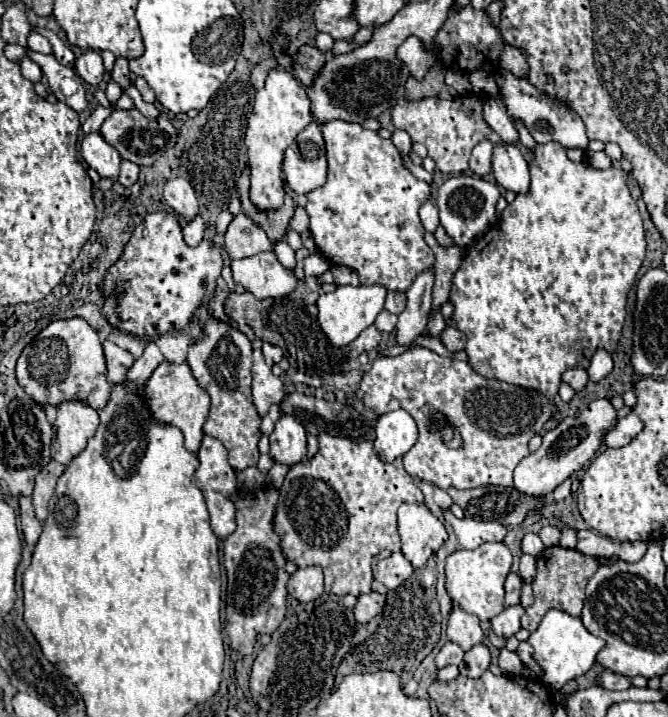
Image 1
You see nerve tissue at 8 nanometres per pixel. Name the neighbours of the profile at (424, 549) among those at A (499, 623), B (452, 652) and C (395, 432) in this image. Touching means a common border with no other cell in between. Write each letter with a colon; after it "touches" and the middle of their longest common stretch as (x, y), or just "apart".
A: apart
B: apart
C: apart

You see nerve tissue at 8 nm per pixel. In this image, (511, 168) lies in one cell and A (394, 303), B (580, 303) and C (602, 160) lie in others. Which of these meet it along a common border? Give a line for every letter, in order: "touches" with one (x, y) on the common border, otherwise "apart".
A: apart
B: touches (529, 181)
C: apart

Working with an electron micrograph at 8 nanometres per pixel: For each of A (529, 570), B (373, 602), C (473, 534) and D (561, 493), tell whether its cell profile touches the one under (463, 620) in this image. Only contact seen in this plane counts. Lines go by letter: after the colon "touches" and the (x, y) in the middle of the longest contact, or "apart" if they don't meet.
A: apart
B: apart
C: apart
D: apart

